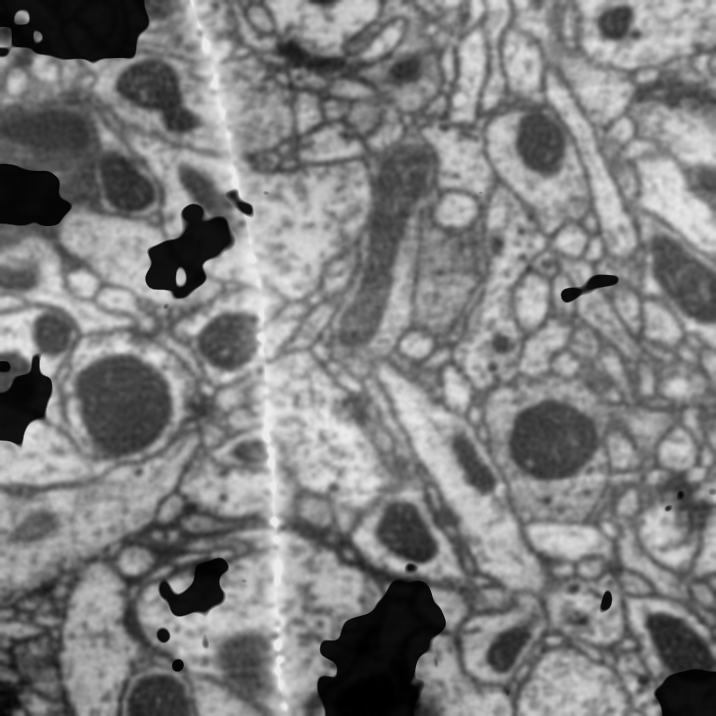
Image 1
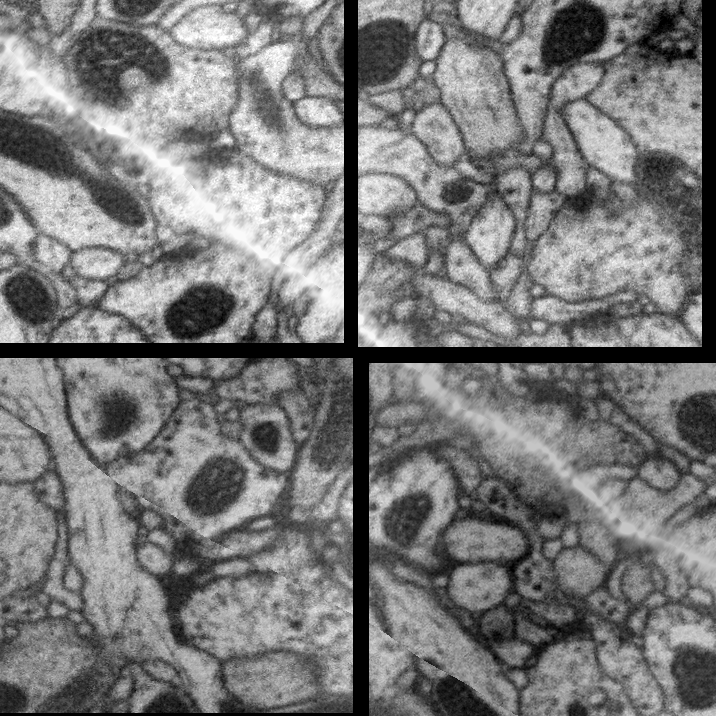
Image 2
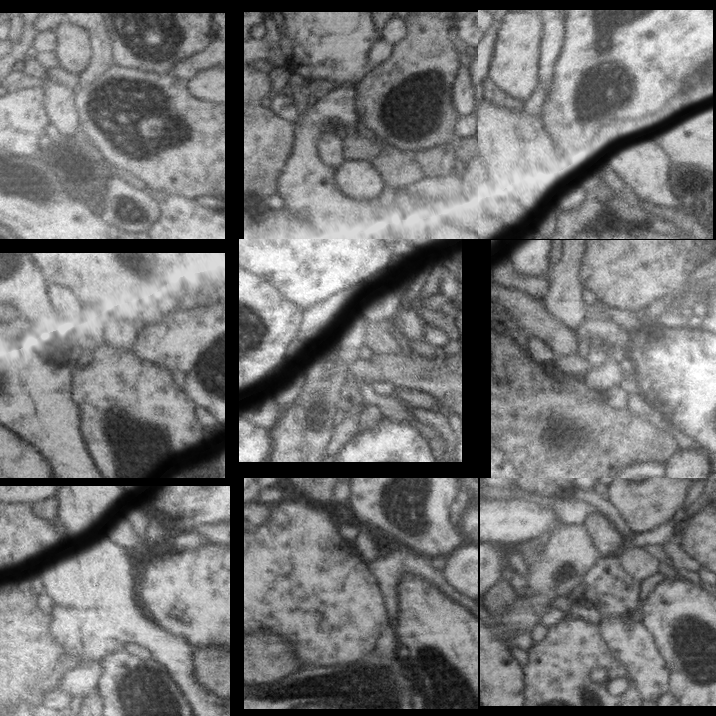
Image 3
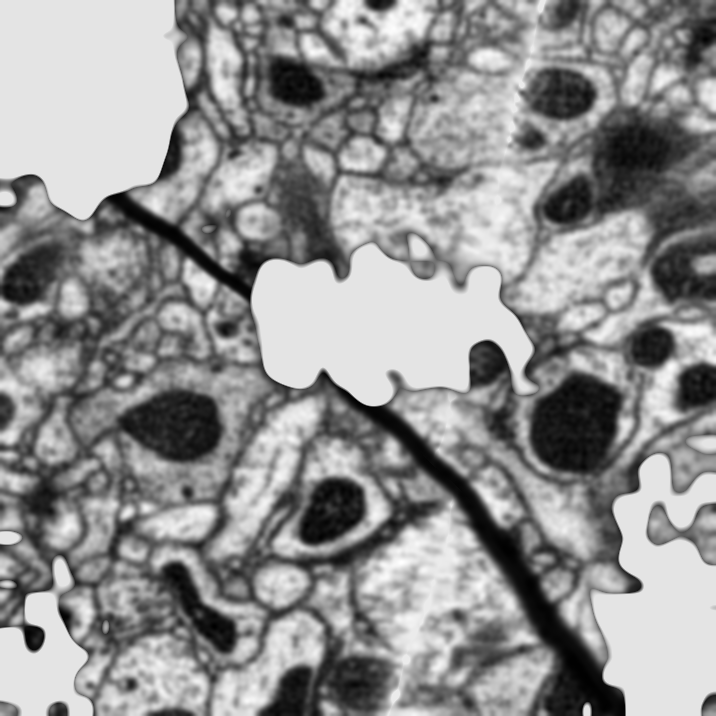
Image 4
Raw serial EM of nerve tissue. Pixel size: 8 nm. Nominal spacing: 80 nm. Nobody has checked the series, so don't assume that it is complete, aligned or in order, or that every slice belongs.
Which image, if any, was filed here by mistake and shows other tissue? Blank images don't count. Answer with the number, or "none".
none

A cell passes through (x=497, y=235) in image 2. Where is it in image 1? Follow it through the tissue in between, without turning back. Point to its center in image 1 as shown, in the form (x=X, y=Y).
(x=534, y=296)

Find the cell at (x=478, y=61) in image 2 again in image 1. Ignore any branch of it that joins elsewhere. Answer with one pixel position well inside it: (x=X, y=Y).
(x=533, y=152)

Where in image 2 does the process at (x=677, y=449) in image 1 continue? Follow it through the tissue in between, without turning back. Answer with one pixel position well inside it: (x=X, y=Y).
(x=660, y=474)

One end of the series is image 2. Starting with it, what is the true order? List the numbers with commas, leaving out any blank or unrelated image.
2, 3, 4, 1

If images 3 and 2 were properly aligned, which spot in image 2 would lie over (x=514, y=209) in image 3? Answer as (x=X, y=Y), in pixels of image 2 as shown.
(x=457, y=156)

